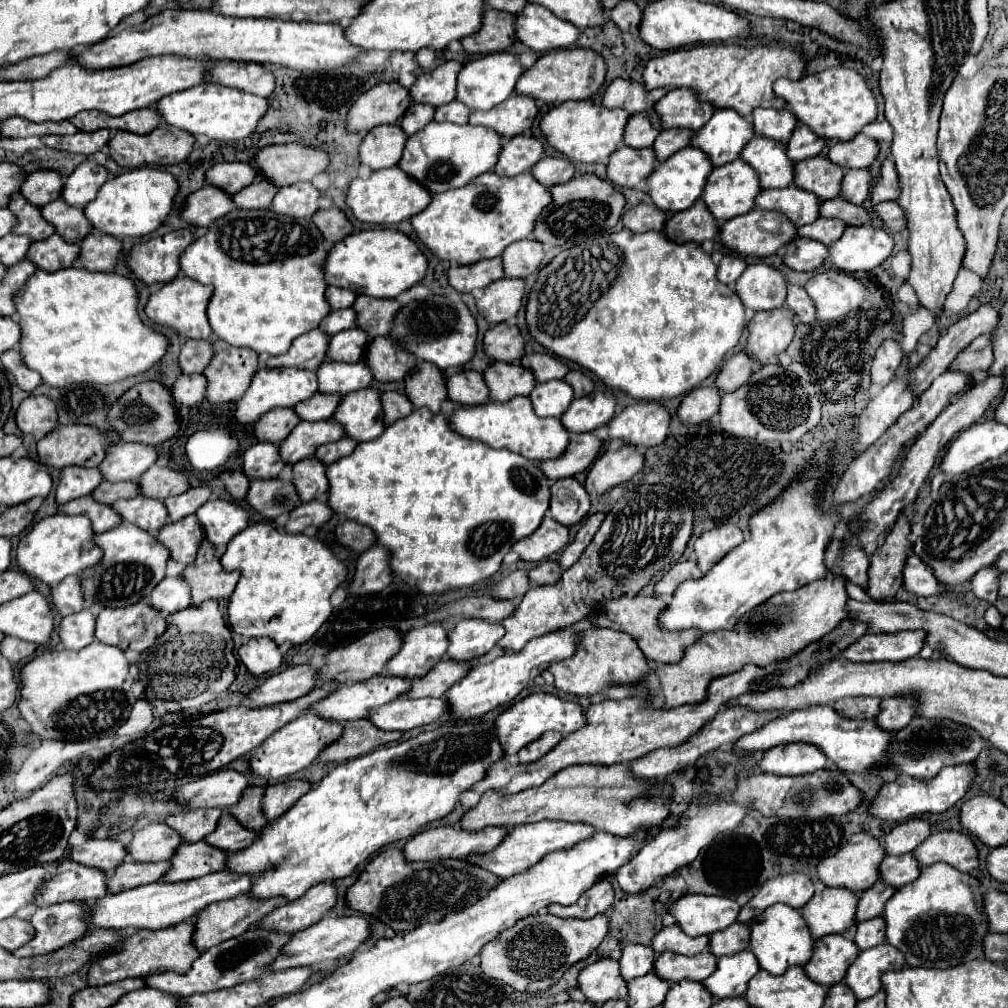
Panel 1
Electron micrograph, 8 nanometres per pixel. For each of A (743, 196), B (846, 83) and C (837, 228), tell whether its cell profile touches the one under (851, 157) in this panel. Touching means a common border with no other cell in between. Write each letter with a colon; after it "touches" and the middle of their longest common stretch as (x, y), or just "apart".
A: apart
B: touches (845, 141)
C: apart

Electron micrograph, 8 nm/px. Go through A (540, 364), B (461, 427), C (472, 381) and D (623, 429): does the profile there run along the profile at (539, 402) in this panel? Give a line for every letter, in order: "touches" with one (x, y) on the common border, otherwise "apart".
A: touches (550, 379)
B: touches (536, 413)
C: apart
D: apart

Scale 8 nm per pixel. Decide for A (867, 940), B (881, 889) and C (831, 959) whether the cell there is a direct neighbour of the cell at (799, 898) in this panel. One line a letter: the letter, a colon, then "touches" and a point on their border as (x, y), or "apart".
A: apart
B: apart
C: apart

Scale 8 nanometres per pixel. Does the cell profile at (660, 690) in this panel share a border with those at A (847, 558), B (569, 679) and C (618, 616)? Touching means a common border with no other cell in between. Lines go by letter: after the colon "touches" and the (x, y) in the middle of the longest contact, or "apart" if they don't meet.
A: touches (837, 572)
B: touches (645, 674)
C: touches (682, 653)

